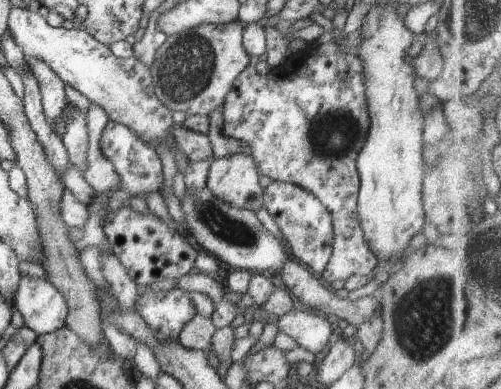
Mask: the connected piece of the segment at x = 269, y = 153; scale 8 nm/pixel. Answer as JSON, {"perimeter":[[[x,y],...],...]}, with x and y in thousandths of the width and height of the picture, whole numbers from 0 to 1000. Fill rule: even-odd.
{"perimeter":[[[667,103],[651,113],[629,113],[613,123],[607,136],[595,136],[577,147],[565,165],[553,175],[539,180],[535,190],[523,195],[515,190],[507,172],[497,167],[467,211],[467,224],[451,247],[445,283],[445,339],[449,350],[479,360],[487,373],[497,373],[503,380],[501,401],[511,416],[511,429],[517,445],[525,452],[535,452],[543,465],[561,465],[581,470],[595,481],[607,483],[619,494],[629,509],[641,517],[641,524],[661,548],[665,560],[665,648],[651,689],[641,702],[639,715],[657,735],[671,720],[691,722],[705,707],[729,710],[741,704],[749,686],[754,686],[756,666],[737,638],[729,617],[721,578],[717,576],[713,550],[713,506],[717,494],[719,458],[711,429],[711,406],[715,391],[725,380],[737,329],[737,293],[731,278],[733,244],[729,221],[729,172],[727,159],[717,144],[691,139],[677,123]]]}

